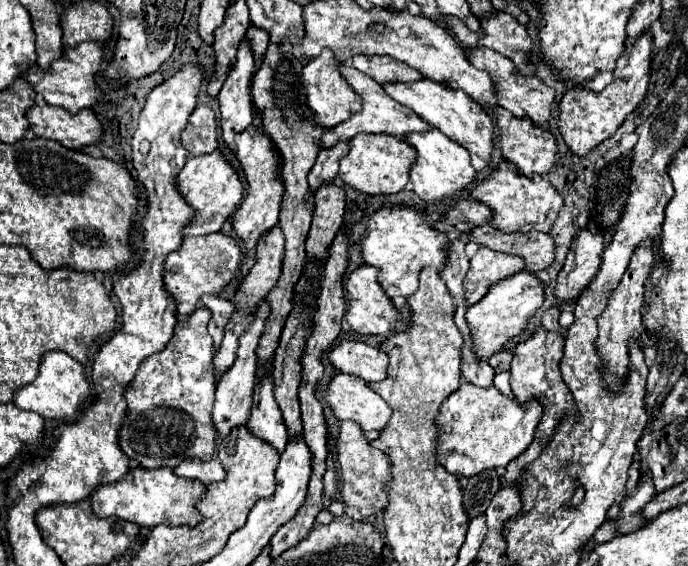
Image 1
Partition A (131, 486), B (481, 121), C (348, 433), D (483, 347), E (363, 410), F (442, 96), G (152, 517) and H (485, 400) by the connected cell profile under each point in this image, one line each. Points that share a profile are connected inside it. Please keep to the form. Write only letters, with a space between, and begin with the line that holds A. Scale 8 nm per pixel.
A G
B F
C
D
E
H

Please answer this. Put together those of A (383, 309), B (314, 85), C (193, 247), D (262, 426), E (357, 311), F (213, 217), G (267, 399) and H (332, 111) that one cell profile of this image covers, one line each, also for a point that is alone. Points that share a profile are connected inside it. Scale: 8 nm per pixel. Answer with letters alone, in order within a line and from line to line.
A E
B H
C
D G
F

